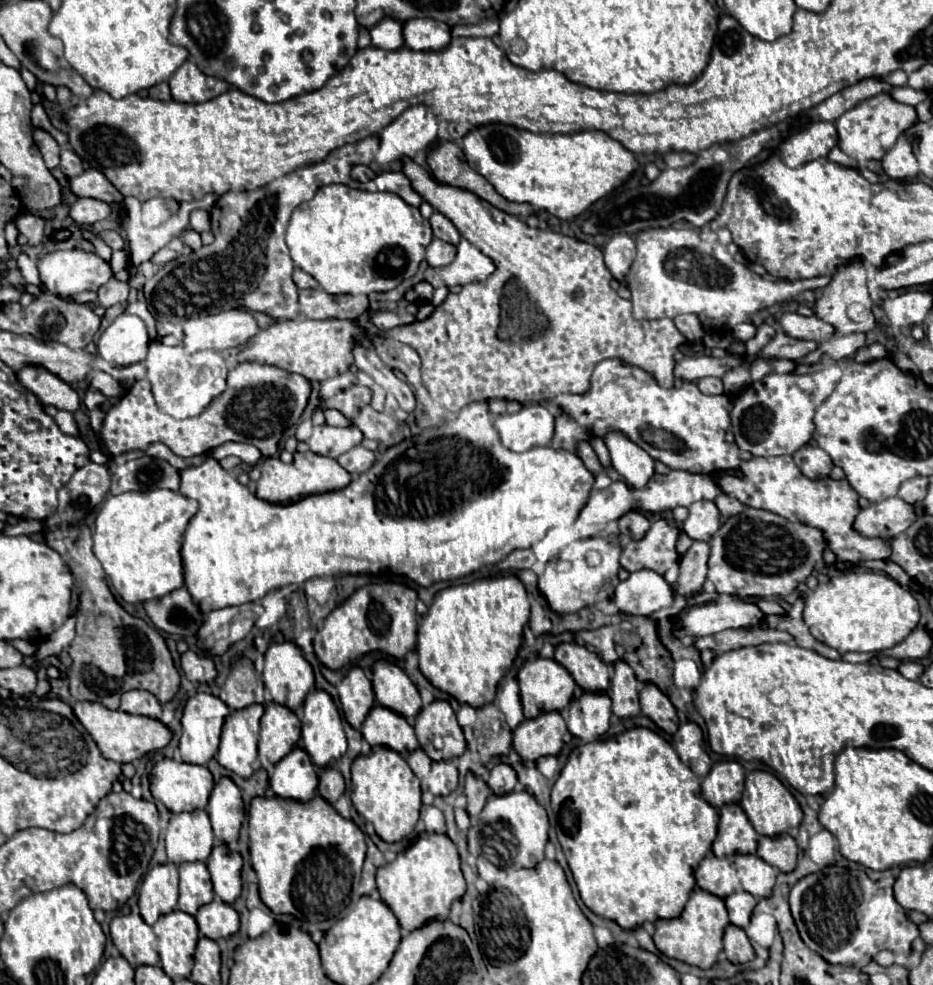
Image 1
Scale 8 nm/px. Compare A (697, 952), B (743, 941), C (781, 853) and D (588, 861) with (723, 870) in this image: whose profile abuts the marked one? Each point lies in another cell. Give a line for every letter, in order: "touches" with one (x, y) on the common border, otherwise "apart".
A: touches (709, 892)
B: apart
C: apart
D: touches (698, 867)

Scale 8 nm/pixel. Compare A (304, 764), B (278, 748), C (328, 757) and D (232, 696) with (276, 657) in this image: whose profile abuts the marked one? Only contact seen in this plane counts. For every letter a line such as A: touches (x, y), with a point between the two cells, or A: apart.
A: apart
B: touches (284, 706)
C: touches (304, 699)
D: touches (263, 684)

